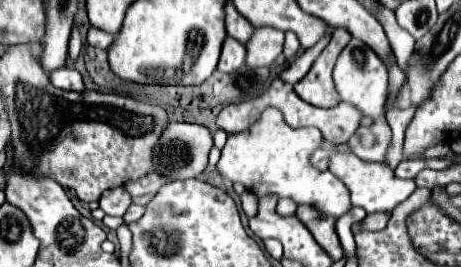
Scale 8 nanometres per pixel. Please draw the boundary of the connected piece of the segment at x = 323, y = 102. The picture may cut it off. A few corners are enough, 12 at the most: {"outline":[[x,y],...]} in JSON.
{"outline":[[345,28],[313,62],[295,92],[309,104],[333,108],[339,104],[331,70],[351,40]]}

